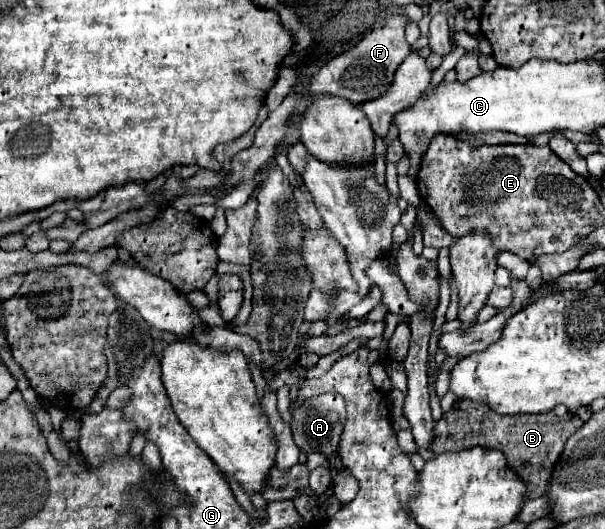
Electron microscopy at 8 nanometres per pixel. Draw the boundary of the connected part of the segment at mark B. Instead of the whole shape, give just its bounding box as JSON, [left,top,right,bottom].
[431,400,583,498]

